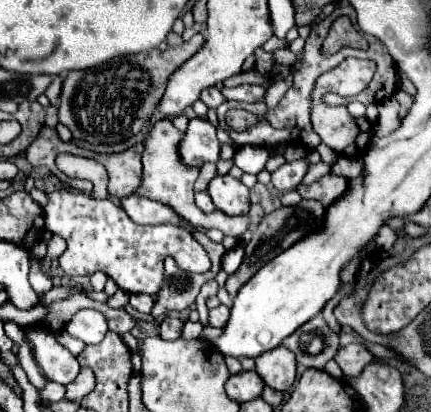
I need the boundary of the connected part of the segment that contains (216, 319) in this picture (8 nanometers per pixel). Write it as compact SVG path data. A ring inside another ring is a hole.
M225 305L209 309L209 325L223 327L223 323L227 323L227 315L229 315L229 307L225 307Z

